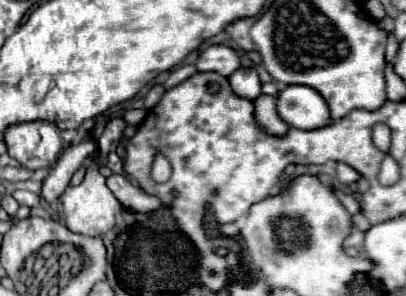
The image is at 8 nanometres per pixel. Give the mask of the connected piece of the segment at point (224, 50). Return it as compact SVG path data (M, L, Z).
M209 46L199 58L197 58L197 70L199 72L217 72L225 78L229 78L241 64L239 56L229 46Z

